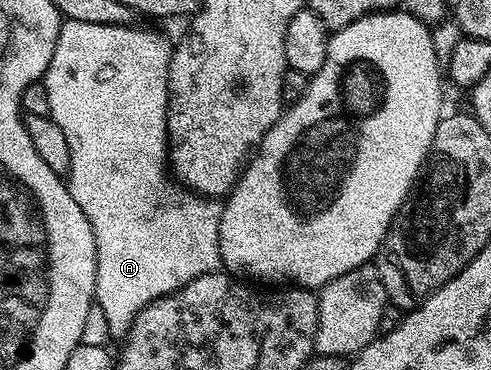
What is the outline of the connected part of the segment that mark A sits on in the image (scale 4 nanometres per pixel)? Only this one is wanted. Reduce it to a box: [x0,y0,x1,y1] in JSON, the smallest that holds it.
[43,19,221,329]

